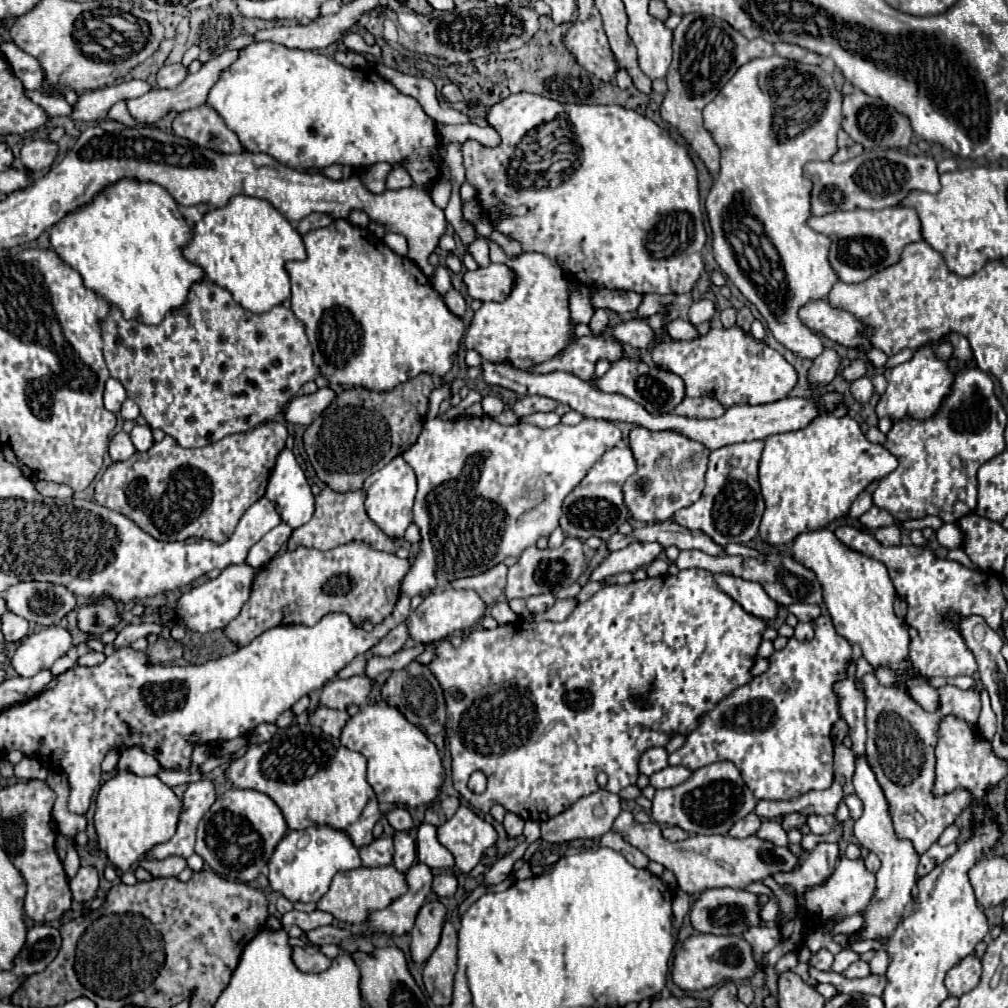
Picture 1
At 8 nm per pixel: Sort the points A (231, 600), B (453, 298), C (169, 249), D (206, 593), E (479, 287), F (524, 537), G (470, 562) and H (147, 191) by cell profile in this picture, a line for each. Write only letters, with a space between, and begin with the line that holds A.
A D
B
C H
E
F G

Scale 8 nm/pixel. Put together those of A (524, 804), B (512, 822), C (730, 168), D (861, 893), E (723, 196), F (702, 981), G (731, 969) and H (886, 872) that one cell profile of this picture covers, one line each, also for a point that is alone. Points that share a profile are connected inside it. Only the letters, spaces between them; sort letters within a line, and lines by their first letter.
A
B
C E
D
F G
H

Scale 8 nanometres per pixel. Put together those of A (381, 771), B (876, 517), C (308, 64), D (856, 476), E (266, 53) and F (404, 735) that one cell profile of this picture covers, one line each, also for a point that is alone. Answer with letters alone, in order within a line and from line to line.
A F
B
C E
D

